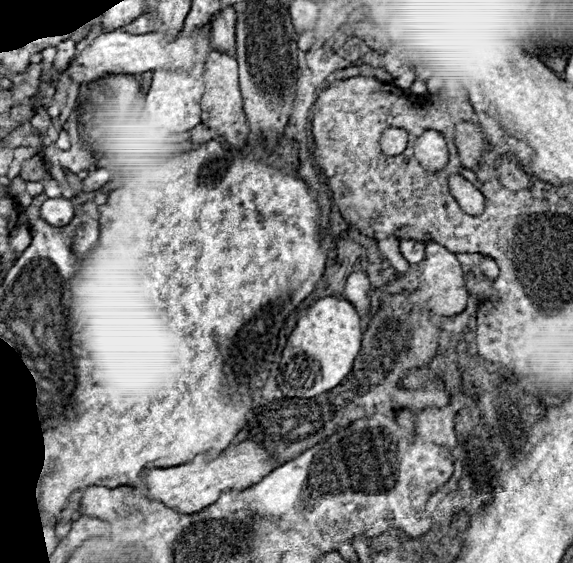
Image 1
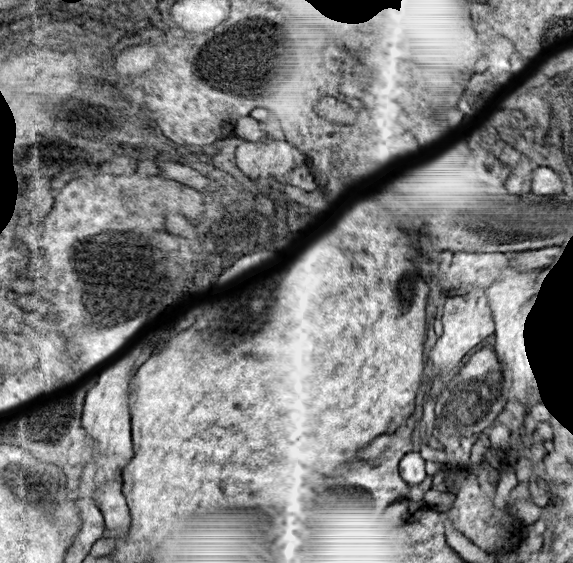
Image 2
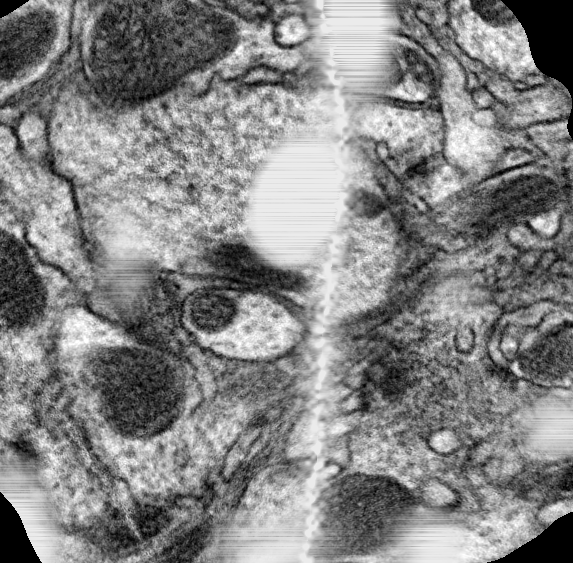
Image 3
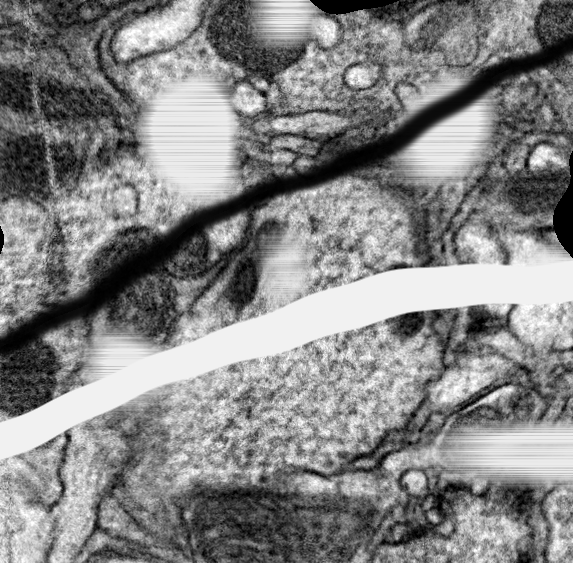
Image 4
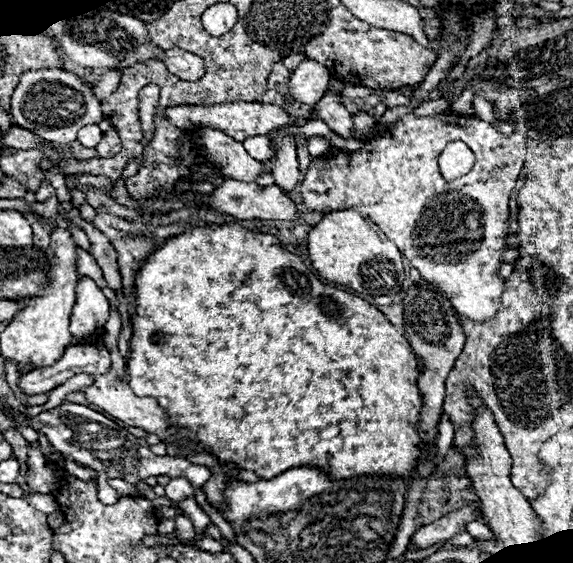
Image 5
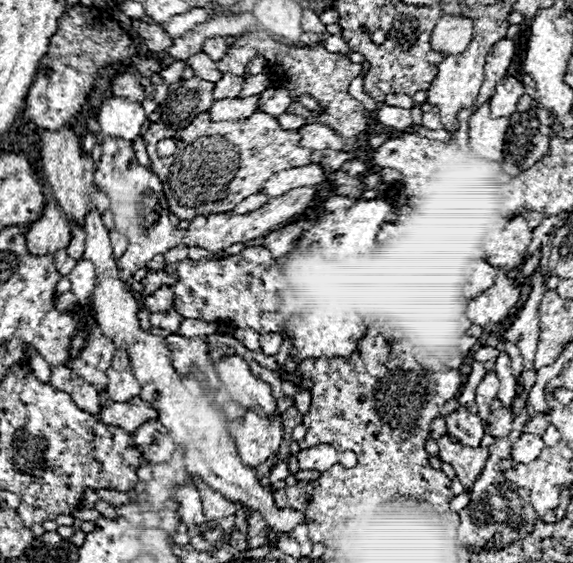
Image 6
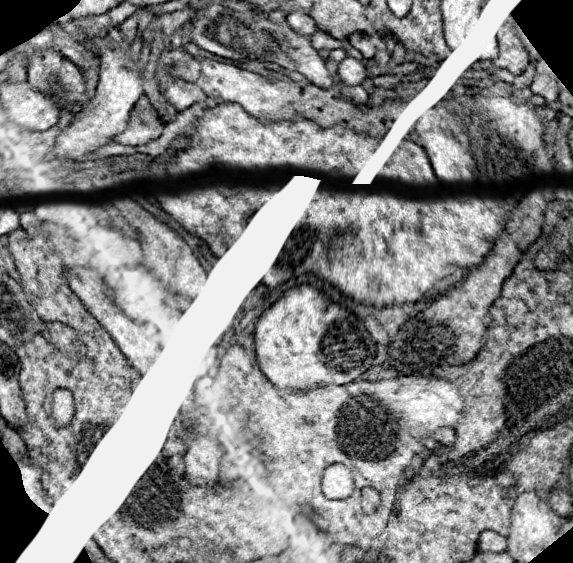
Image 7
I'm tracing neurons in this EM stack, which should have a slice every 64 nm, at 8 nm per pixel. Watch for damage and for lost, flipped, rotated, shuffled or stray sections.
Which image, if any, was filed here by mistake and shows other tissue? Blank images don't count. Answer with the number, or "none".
6

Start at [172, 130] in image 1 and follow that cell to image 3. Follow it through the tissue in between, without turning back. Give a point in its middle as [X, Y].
[409, 135]

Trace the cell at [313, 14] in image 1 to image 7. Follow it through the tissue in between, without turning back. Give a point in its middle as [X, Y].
[25, 104]

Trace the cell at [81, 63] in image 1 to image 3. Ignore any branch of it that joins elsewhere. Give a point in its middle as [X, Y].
[473, 143]

